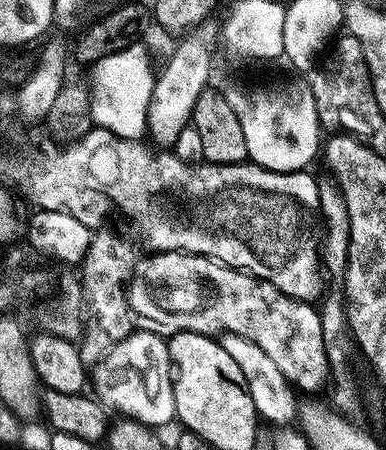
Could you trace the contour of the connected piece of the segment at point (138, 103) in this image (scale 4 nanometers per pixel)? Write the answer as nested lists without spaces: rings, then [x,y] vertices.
[[[142,42],[129,44],[124,50],[112,54],[108,58],[100,58],[89,69],[90,84],[90,118],[98,128],[107,128],[112,134],[129,140],[142,140],[147,135],[146,115],[152,98],[152,90],[156,72],[150,69],[150,60],[146,57],[146,48]]]

